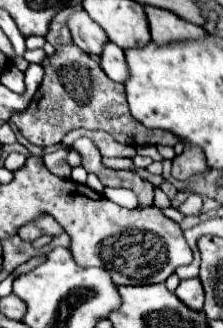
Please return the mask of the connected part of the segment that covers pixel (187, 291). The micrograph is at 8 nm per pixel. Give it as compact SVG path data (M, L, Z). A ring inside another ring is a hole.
M198 277L180 281L180 285L174 293L180 297L180 301L184 301L192 309L200 309L204 305L204 289L202 289L202 283Z

